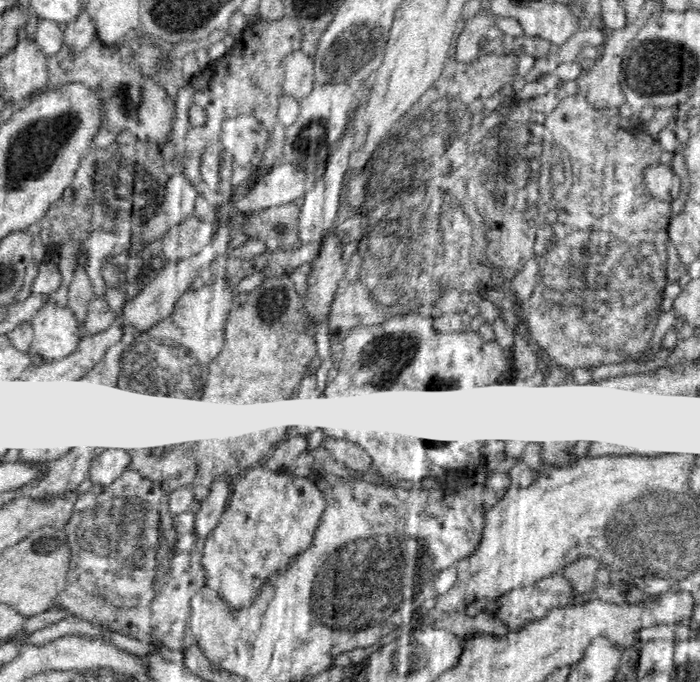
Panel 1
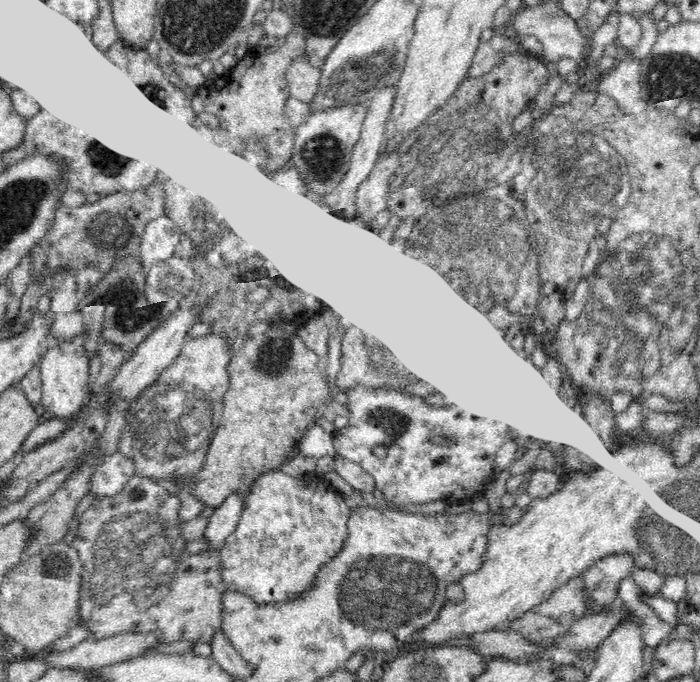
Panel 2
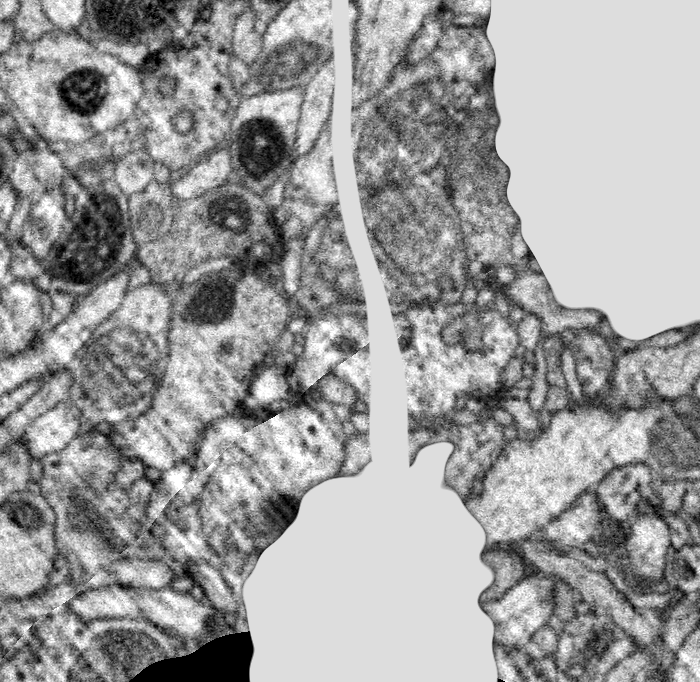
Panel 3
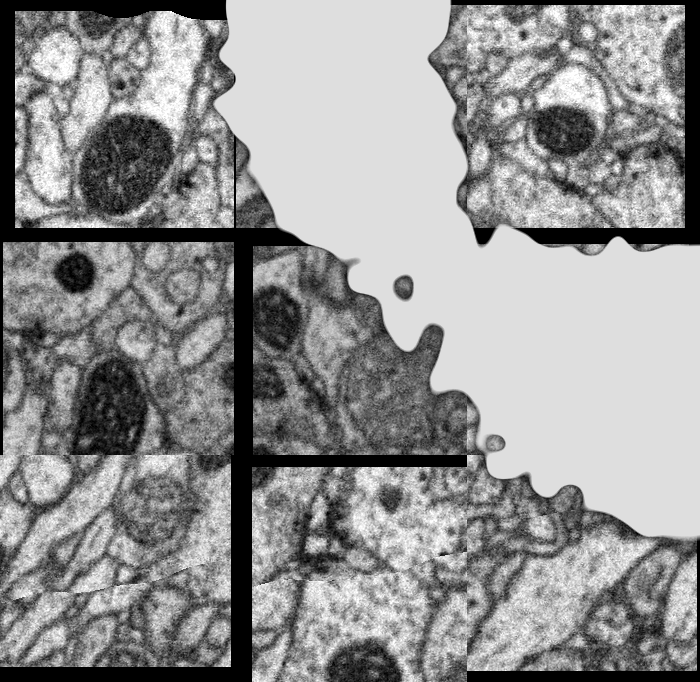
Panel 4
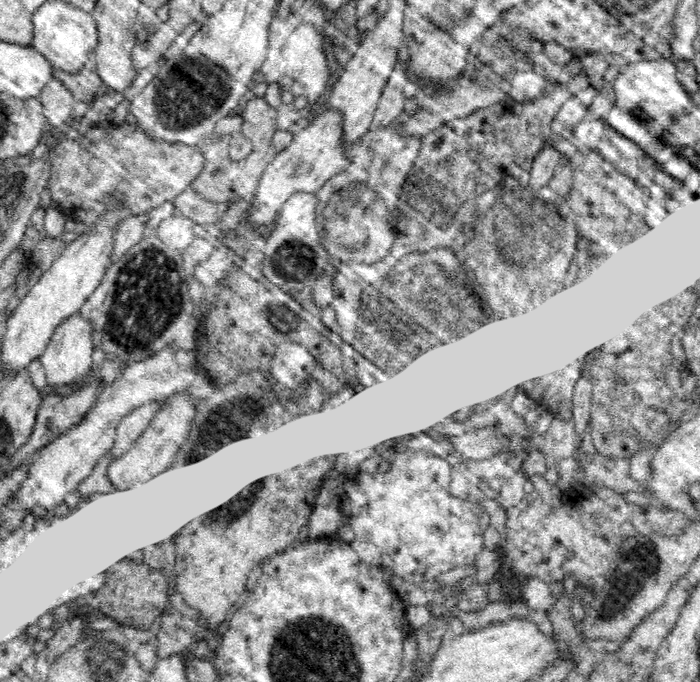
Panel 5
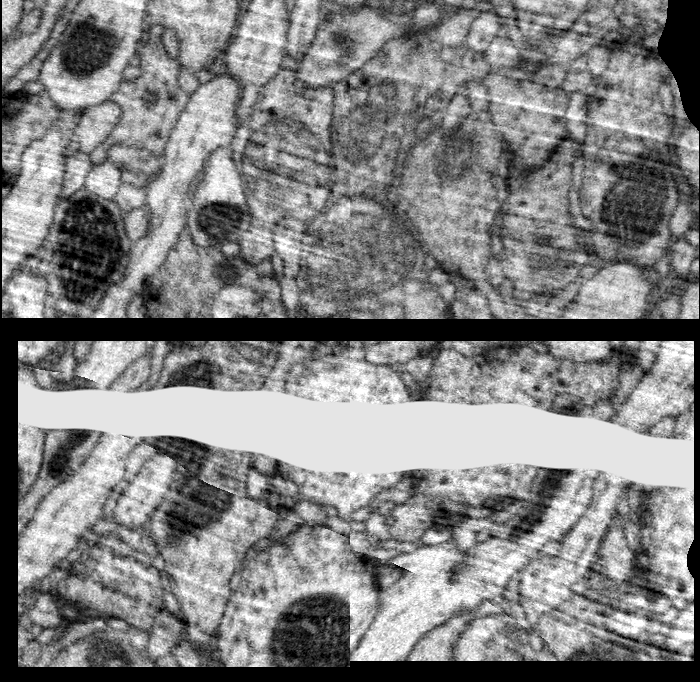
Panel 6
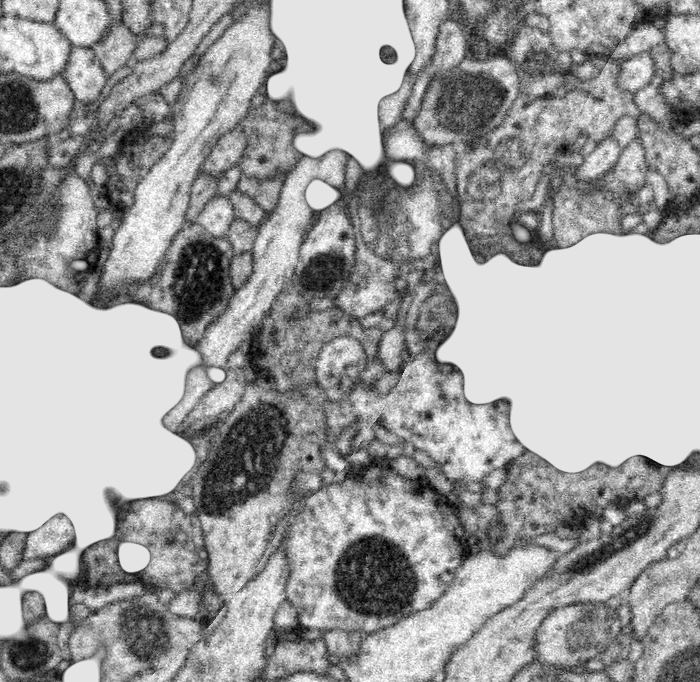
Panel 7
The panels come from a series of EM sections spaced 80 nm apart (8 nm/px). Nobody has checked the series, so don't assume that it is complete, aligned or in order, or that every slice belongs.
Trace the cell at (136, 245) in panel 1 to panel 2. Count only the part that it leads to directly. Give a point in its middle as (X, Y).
(159, 241)

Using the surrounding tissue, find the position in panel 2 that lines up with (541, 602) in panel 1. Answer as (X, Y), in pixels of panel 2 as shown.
(558, 613)

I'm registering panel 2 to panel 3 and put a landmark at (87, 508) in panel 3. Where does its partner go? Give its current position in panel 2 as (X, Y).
(126, 556)

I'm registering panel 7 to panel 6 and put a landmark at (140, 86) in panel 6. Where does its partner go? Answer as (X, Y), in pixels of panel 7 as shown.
(267, 121)

